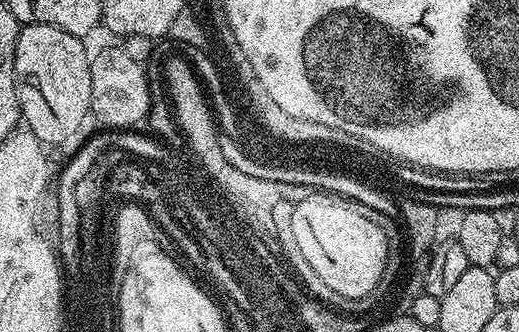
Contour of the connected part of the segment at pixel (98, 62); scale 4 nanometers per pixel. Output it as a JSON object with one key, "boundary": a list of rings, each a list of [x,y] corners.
{"boundary":[[[122,47],[103,49],[91,57],[91,112],[101,126],[111,131],[131,131],[151,113],[151,85],[147,82],[148,70],[138,65]]]}

